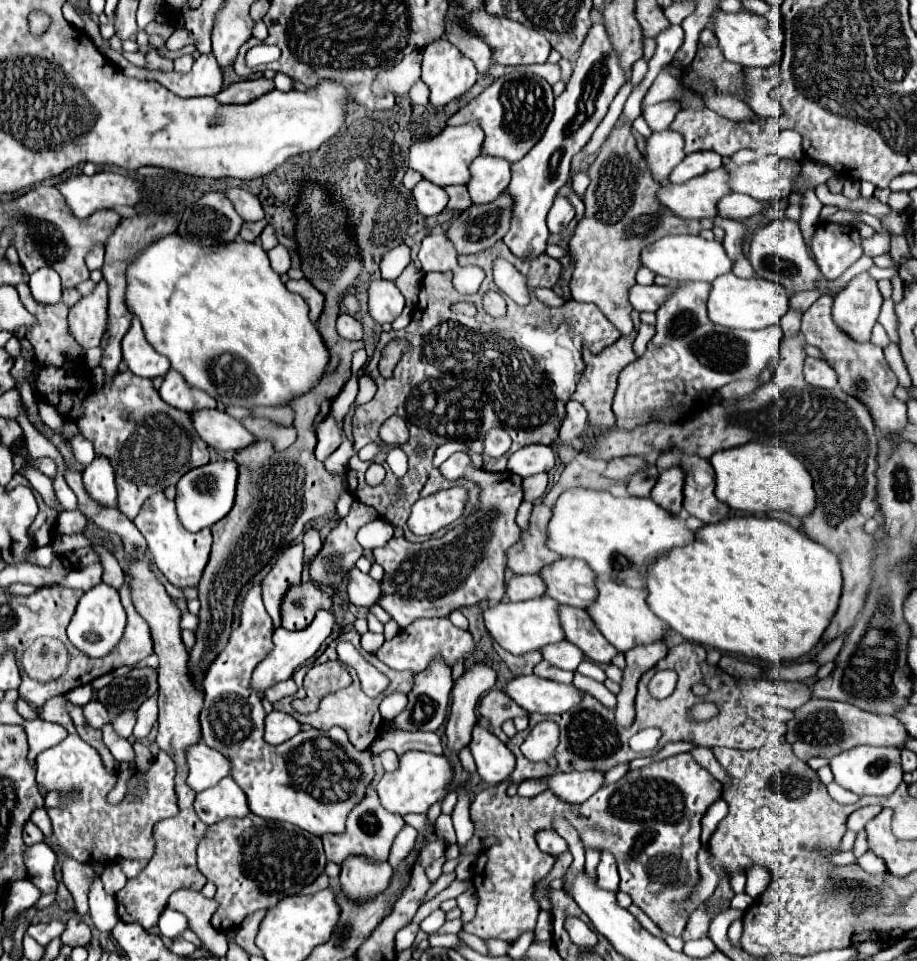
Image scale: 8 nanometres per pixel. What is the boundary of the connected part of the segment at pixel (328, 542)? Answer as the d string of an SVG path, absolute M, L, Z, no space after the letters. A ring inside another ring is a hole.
M355 501L351 505L349 515L343 517L341 523L327 535L327 539L323 543L323 549L317 553L317 557L309 565L309 575L311 575L313 583L325 585L325 587L333 587L333 589L337 589L343 583L343 579L347 577L347 573L355 567L357 559L363 555L363 547L357 543L355 535L361 529L361 525L365 525L365 523L369 523L373 519L379 519L379 513L373 507L369 507L369 505L361 503L361 501Z

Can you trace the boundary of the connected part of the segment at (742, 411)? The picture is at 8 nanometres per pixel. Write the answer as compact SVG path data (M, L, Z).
M801 331L795 337L785 339L781 345L781 363L775 369L773 379L755 389L753 395L739 401L715 403L699 411L695 417L679 423L651 421L633 431L621 431L619 427L615 427L611 433L599 435L587 455L609 461L627 455L655 457L663 451L679 449L687 455L701 455L703 459L709 459L715 451L733 449L749 441L779 445L791 451L807 467L817 493L815 511L803 519L805 533L813 541L825 545L831 553L839 557L843 555L843 595L837 615L823 633L823 643L827 645L855 625L865 605L867 589L873 581L871 563L875 555L875 537L869 537L863 531L863 523L877 513L877 435L873 417L869 415L869 411L865 411L865 405L859 399L845 395L839 387L825 391L803 381L805 345L807 343L805 339L801 339Z

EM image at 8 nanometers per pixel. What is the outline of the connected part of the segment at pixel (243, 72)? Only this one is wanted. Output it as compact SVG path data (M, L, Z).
M249 39L249 41L239 49L239 55L237 55L235 63L233 63L233 69L235 69L235 73L237 73L239 77L249 77L249 75L253 73L253 69L247 69L247 67L245 67L245 53L247 53L255 43L259 43L259 41Z

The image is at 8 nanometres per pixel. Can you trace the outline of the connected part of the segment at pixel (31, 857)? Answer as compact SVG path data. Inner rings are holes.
M45 843L25 847L25 867L29 873L29 881L41 891L41 895L57 891L57 881L53 877L55 861L57 855Z

